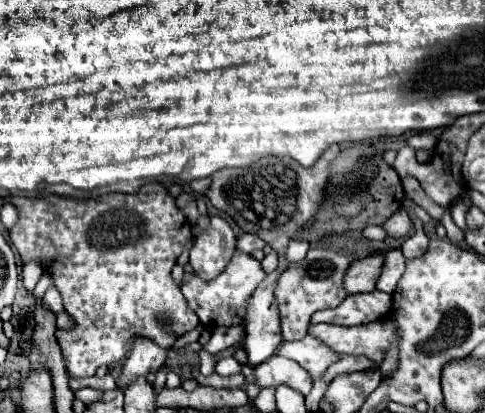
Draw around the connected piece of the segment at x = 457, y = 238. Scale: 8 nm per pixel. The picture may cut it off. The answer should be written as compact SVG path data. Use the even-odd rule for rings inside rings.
M449 212L443 216L441 224L443 224L443 226L445 226L445 230L447 230L447 238L449 238L451 242L455 242L455 244L461 244L461 246L463 246L465 234L463 234L463 230L459 230L459 228L455 226L455 222L451 220L451 214L449 214Z

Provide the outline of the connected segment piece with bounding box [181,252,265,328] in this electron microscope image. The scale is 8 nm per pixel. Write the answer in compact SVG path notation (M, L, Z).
M235 252L231 264L225 268L221 276L217 276L211 282L203 282L197 274L189 274L183 280L181 292L187 298L193 312L199 316L201 324L207 328L219 328L219 326L243 326L247 316L247 300L251 298L251 292L259 286L259 282L265 278L265 272L261 268L261 262L251 258L249 254Z

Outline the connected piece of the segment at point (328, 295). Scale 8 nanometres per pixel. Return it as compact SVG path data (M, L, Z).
M309 248L307 256L301 262L289 262L289 268L281 274L275 290L283 340L303 340L307 336L313 312L337 308L349 296L343 288L343 276L353 260L355 258L351 256L351 252L339 252L335 248Z

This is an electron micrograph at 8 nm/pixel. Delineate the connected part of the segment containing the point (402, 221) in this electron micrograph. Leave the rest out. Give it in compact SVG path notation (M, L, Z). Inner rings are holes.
M401 208L393 216L389 216L381 228L387 232L389 238L405 238L411 232L411 220L409 220L407 212Z

